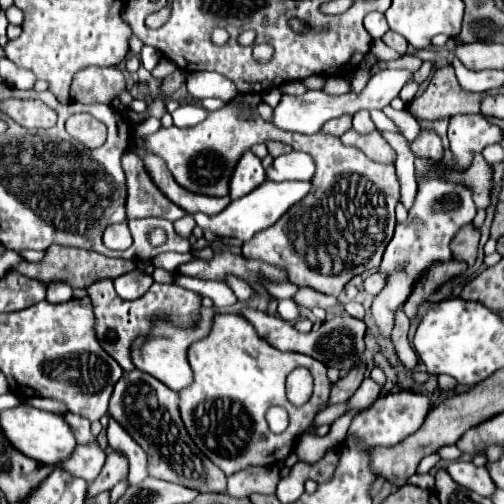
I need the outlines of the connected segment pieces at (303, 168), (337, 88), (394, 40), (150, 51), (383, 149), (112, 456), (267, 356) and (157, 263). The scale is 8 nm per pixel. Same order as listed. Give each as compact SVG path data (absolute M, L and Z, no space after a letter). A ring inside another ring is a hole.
M291 151L287 155L279 155L273 165L267 171L267 177L271 181L311 181L315 175L315 161L309 157L309 153L303 151Z
M328 77L323 85L323 93L327 93L327 95L342 95L349 90L347 81L343 77Z
M389 31L389 33L383 37L383 43L389 45L391 49L395 49L395 51L401 53L401 55L405 55L405 51L407 51L407 41L405 41L405 37L401 37L401 35L395 33L395 31Z
M143 45L143 49L141 49L141 65L143 65L147 71L153 71L153 69L157 67L159 57L161 57L159 51L155 51L155 49L149 47L149 45Z
M351 127L347 133L341 135L341 141L343 141L345 145L355 145L355 147L363 149L363 153L365 153L369 159L377 161L377 163L393 164L396 159L394 150L392 150L377 129L371 131L371 133L367 133L367 135L361 135L361 133L357 133L357 131Z
M111 451L107 455L107 461L105 461L105 467L103 467L101 475L89 485L89 499L95 497L101 491L109 491L117 483L125 481L127 479L127 469L129 469L127 457L119 451Z
M217 313L211 333L205 339L201 339L201 341L197 341L189 347L189 361L191 361L193 373L195 373L195 381L179 393L179 397L181 397L181 401L179 401L181 417L183 417L183 423L185 423L191 439L195 441L195 445L219 469L223 469L225 475L233 475L233 473L237 473L245 467L251 467L251 465L277 463L281 459L279 459L279 455L275 455L275 451L279 451L283 447L285 447L285 457L287 457L293 451L297 437L301 435L303 429L307 429L311 425L313 415L319 411L319 405L325 403L325 399L329 397L329 391L333 387L331 379L327 377L327 367L321 361L317 361L309 355L283 353L283 351L275 349L273 345L269 345L263 337L259 337L255 333L255 327L243 315L233 315L233 313ZM295 367L307 367L315 377L313 397L303 407L291 405L289 399L285 397L285 379ZM273 405L281 405L289 413L289 427L279 435L271 433L269 425L265 421L265 413Z
M165 252L152 259L152 263L155 267L163 268L167 271L175 271L179 265L193 259L194 255L192 252L185 254L177 252Z

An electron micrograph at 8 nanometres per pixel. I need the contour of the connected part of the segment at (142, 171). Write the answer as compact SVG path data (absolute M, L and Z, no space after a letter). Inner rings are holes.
M135 151L123 155L123 169L127 175L127 217L163 217L177 221L185 215L181 207L171 203L149 177L143 159Z

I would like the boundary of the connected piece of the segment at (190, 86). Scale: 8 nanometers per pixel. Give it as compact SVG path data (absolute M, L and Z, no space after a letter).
M199 71L189 72L186 76L186 87L193 99L217 97L221 101L231 101L239 91L235 89L233 81L219 75L217 72Z

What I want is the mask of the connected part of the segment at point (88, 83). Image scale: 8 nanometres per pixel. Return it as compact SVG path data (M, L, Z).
M87 67L73 77L71 99L79 103L109 103L127 89L125 73L117 67Z

